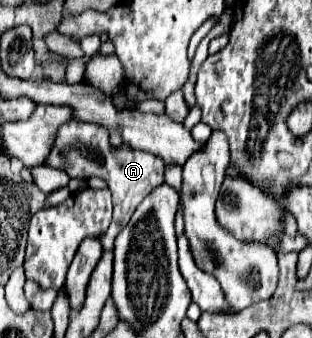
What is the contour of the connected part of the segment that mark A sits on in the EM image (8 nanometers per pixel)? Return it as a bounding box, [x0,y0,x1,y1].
[45,121,165,251]

